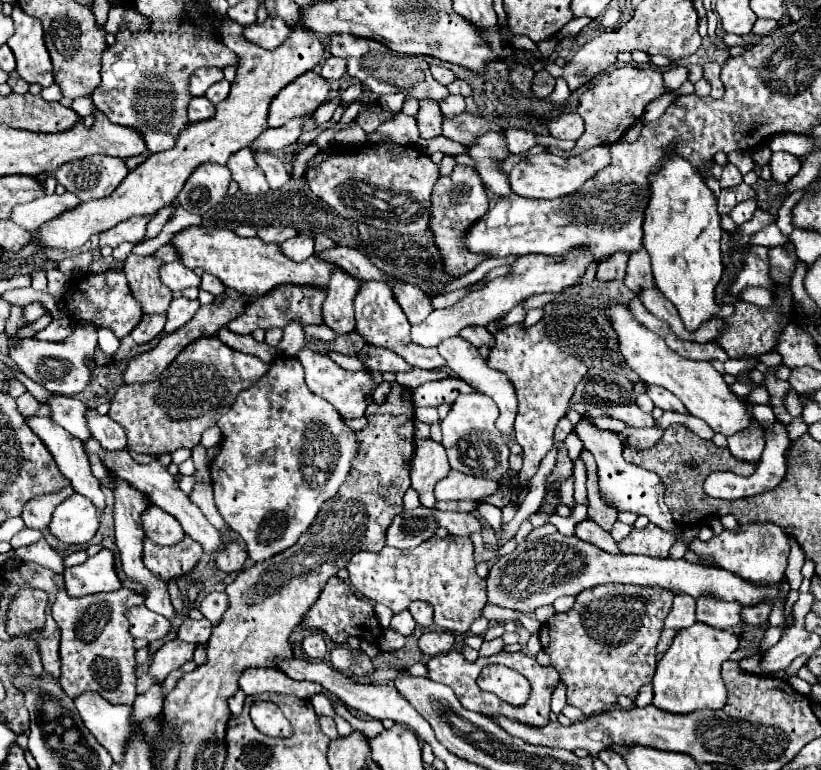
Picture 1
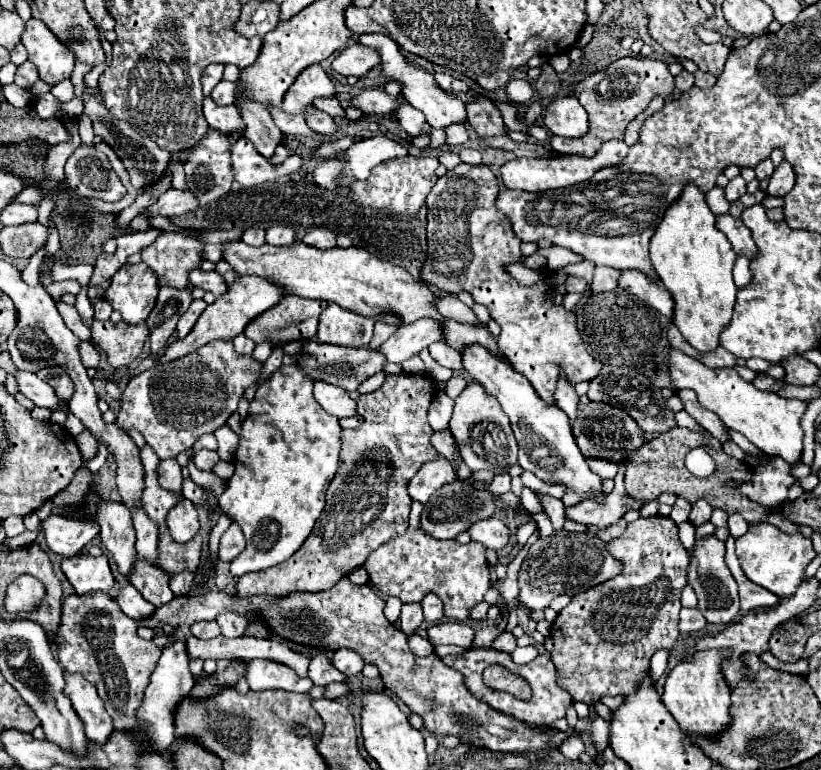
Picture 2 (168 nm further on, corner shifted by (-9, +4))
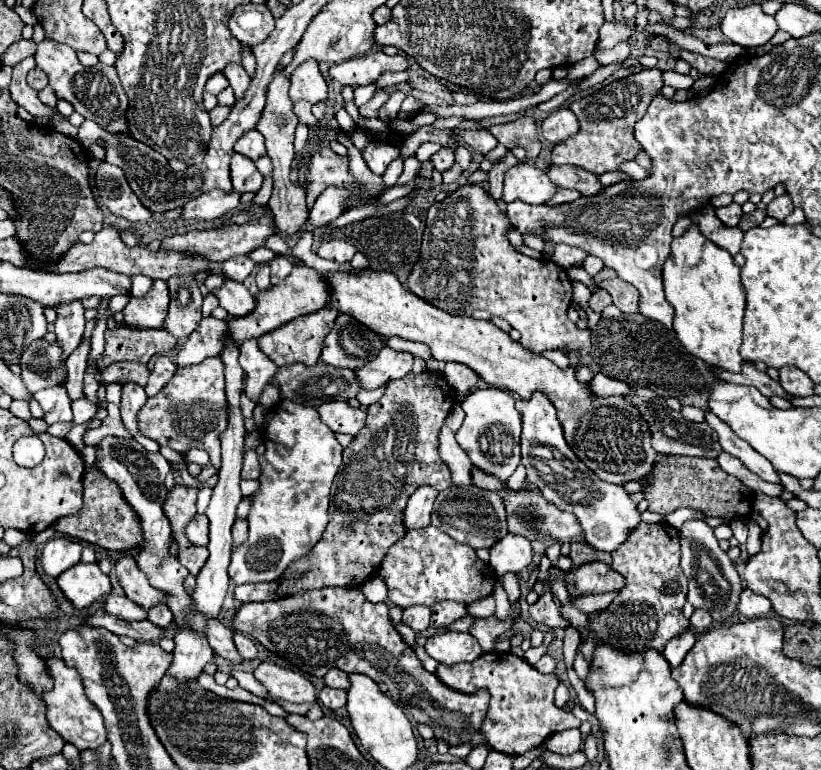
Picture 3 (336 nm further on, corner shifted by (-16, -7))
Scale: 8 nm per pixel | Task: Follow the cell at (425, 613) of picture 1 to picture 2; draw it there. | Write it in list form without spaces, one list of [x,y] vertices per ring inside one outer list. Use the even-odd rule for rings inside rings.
[[[427,595],[421,601],[421,605],[423,605],[423,615],[425,615],[427,623],[435,623],[435,621],[443,619],[443,603],[437,595]]]

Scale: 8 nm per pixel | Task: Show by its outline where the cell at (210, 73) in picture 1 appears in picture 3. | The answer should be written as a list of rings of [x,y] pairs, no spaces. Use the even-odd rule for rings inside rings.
[[[220,72],[220,74],[214,74],[208,82],[206,82],[206,86],[204,86],[204,108],[210,112],[214,106],[216,106],[216,98],[218,98],[218,94],[224,90],[224,88],[228,88],[228,80],[226,80],[226,76]]]

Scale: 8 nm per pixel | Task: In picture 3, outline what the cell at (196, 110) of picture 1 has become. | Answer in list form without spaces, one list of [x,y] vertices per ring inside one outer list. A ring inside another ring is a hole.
[[[250,130],[250,132],[246,132],[246,134],[236,142],[234,150],[236,150],[238,154],[248,156],[250,160],[258,160],[260,156],[264,156],[264,154],[266,154],[264,138],[260,136],[260,132],[258,132],[258,130]]]

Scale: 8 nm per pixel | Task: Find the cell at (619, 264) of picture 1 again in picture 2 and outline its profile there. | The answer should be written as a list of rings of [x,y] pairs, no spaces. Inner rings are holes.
[[[595,267],[595,275],[593,275],[593,281],[591,281],[591,289],[593,289],[595,293],[613,291],[613,289],[617,287],[619,275],[621,275],[621,271],[617,271],[617,269]]]

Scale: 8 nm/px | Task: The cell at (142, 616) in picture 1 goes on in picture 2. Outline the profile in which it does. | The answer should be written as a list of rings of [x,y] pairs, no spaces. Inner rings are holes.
[[[125,587],[119,595],[117,595],[117,603],[121,605],[121,611],[129,617],[133,617],[137,623],[145,621],[145,617],[151,617],[155,613],[153,605],[149,605],[149,601],[143,599],[143,595],[133,587]]]

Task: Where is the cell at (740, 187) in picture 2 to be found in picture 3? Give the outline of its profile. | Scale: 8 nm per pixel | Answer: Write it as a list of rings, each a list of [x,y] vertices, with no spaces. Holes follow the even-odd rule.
[[[730,204],[730,206],[724,206],[724,208],[716,208],[716,216],[720,216],[722,224],[730,228],[730,226],[736,226],[740,222],[742,208],[738,204]]]

